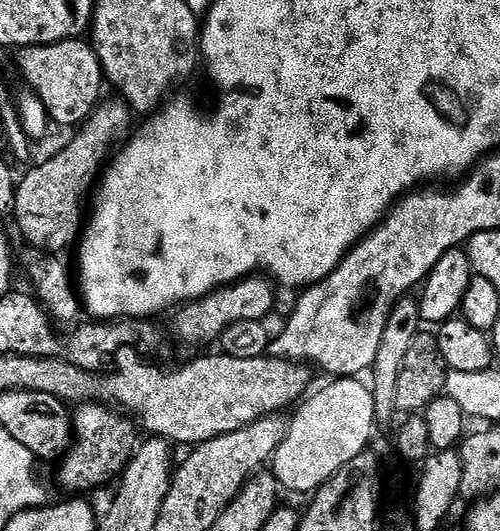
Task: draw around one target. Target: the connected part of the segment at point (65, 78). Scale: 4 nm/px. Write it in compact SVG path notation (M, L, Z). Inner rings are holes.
M73 39L71 41L59 41L49 45L25 45L19 50L16 57L16 65L24 76L24 81L30 92L35 95L46 107L49 118L60 125L72 125L79 127L88 120L88 116L96 110L96 106L102 100L100 92L106 89L104 72L98 63L98 55L93 51L91 44L84 39Z

